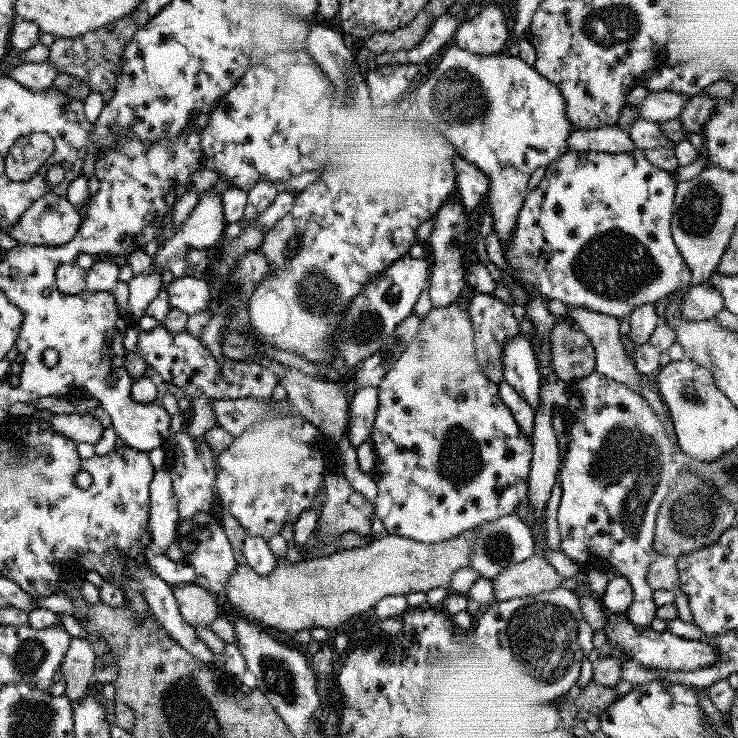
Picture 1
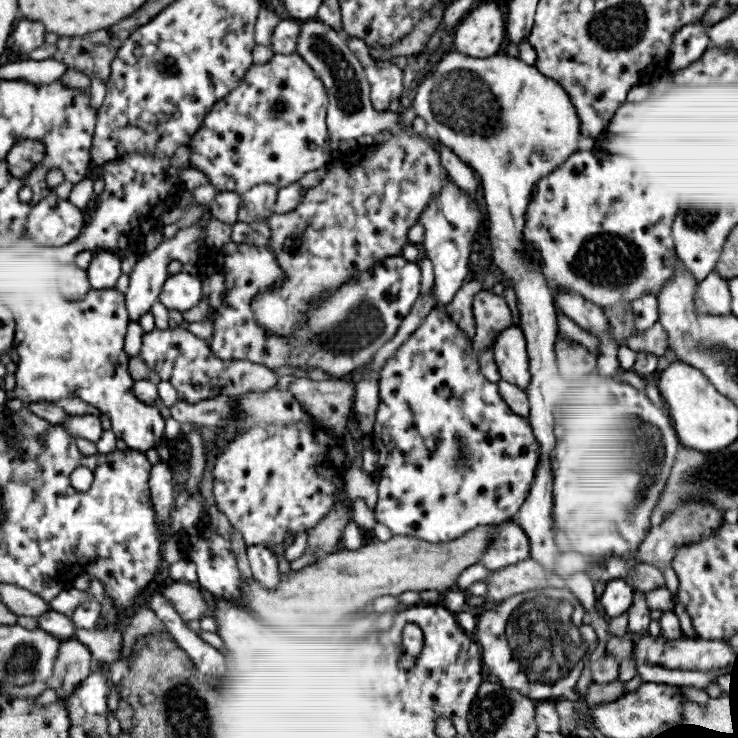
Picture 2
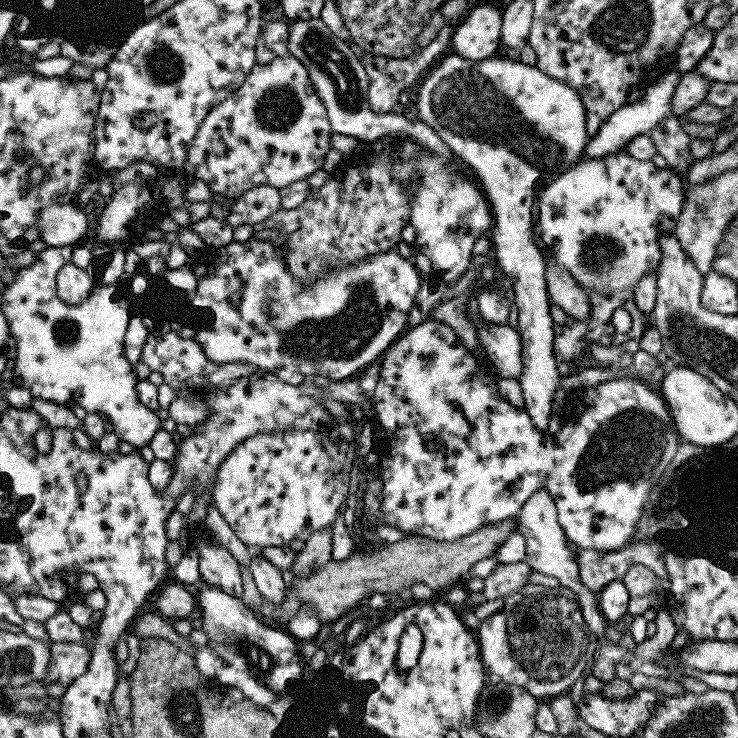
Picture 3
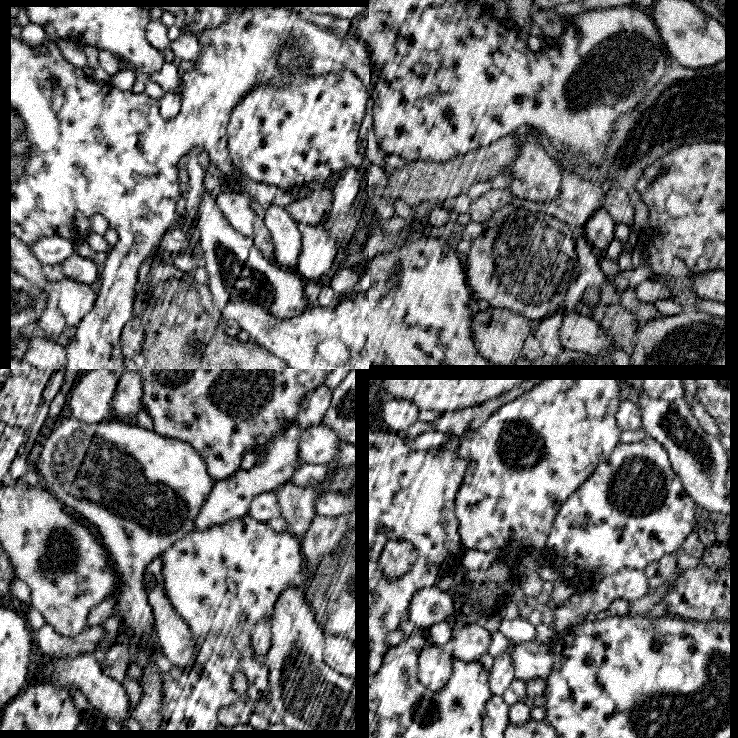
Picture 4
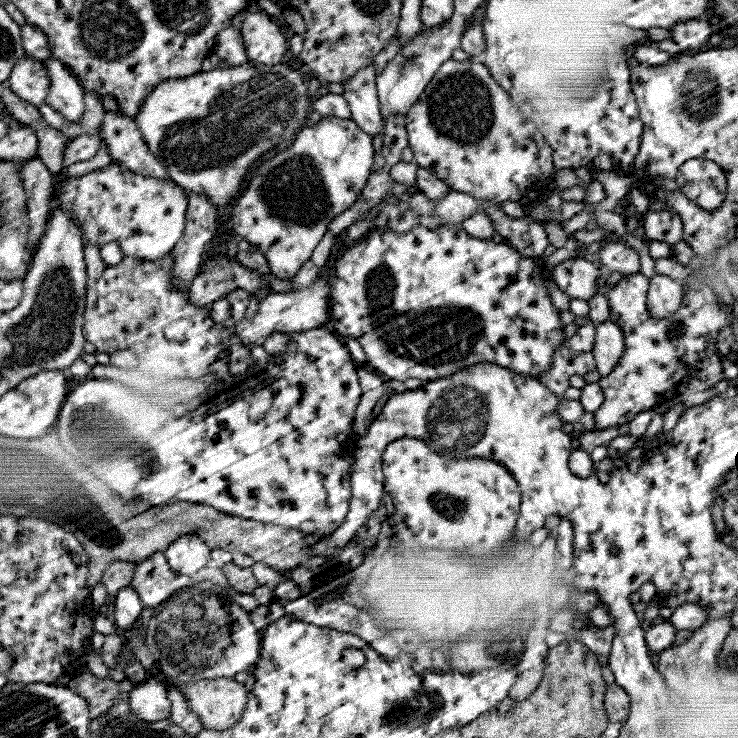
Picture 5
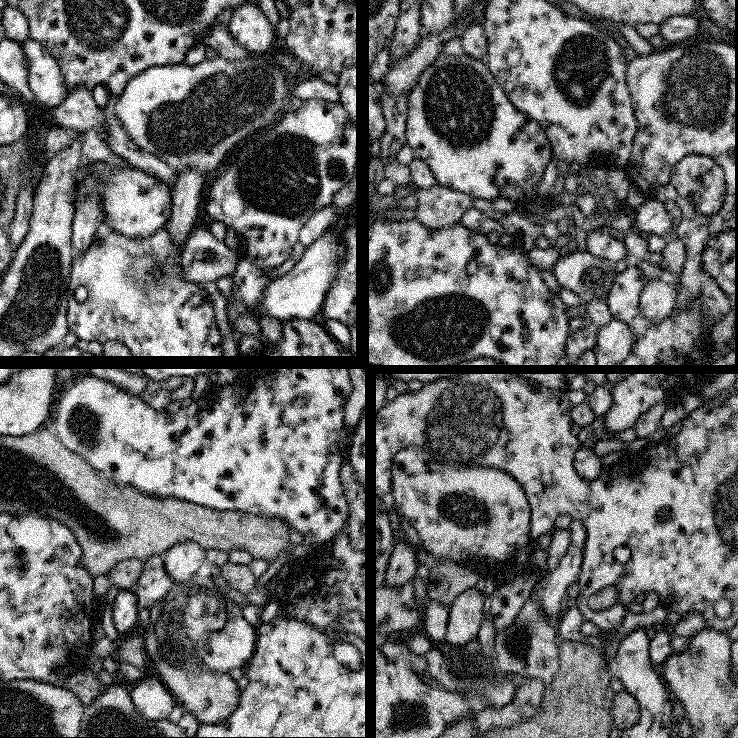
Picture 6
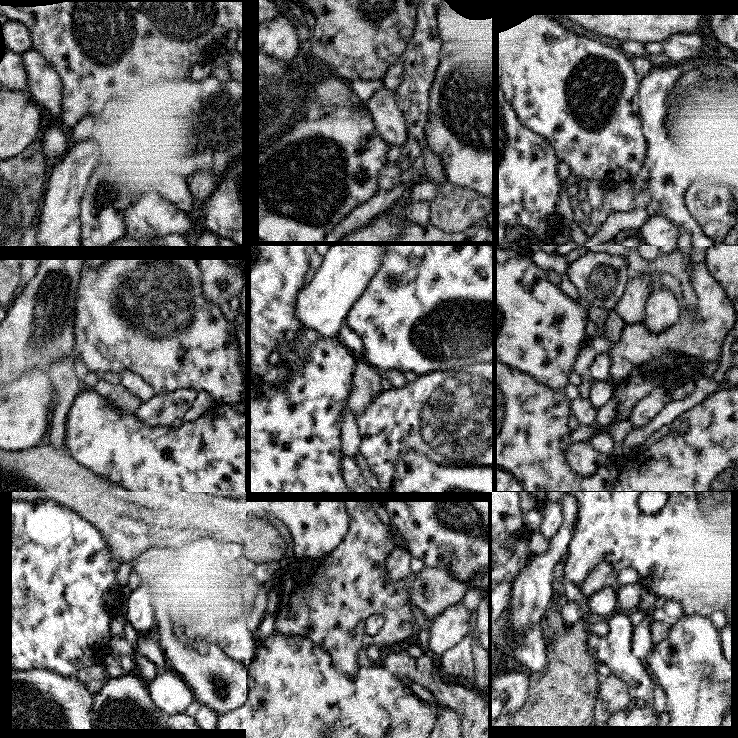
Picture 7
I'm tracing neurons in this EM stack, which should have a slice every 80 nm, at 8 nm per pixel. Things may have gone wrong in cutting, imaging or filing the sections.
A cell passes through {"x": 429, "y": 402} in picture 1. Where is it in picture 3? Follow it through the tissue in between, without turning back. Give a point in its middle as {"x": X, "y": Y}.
{"x": 453, "y": 456}

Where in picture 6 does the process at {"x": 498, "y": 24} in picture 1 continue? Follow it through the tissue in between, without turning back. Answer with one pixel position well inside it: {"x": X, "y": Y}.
{"x": 249, "y": 26}

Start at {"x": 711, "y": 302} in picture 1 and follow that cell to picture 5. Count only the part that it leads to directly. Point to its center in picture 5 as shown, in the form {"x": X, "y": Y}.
{"x": 1, "y": 297}

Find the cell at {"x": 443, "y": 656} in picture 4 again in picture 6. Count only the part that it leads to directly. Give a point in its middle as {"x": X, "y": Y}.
{"x": 658, "y": 298}

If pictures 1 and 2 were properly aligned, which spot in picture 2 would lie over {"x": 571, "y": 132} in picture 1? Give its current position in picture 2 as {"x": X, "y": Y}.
{"x": 571, "y": 132}

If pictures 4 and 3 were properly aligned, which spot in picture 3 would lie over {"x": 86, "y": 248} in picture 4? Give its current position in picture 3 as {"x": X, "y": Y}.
{"x": 76, "y": 610}

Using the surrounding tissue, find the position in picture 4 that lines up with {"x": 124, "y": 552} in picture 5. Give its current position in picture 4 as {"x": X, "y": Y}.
{"x": 600, "y": 178}

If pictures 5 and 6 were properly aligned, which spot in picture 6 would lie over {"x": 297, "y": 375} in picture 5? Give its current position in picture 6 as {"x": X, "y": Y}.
{"x": 293, "y": 373}

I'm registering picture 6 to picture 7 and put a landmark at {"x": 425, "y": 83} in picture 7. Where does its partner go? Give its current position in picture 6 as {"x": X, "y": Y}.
{"x": 408, "y": 84}

